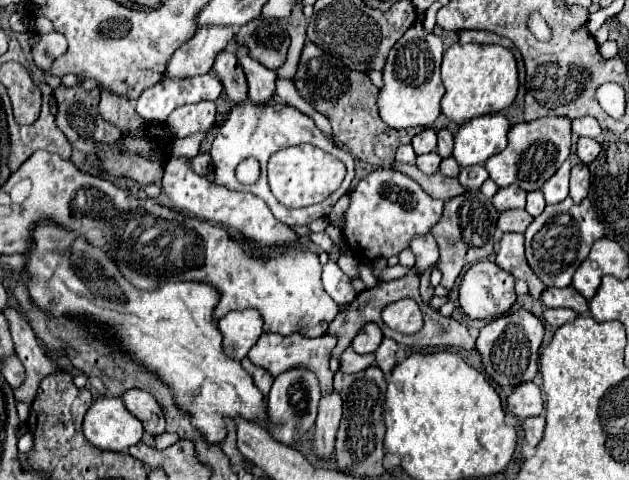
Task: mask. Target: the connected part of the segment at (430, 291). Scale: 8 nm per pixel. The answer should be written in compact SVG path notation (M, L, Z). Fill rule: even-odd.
M426 270L426 272L422 274L422 280L420 280L420 294L422 294L424 304L430 304L432 296L434 296L434 288L430 286L430 272L432 272L432 270Z

